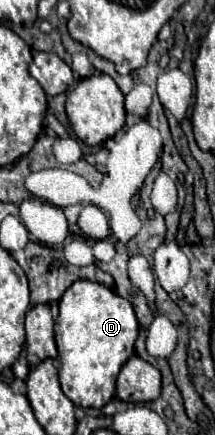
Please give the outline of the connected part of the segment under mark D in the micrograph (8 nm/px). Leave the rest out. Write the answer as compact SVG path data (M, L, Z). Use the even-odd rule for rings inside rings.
M91 280L73 282L67 292L59 300L59 316L55 320L55 342L59 350L59 382L63 386L63 394L81 408L103 408L115 396L115 380L121 366L135 354L135 341L139 334L139 324L129 300L121 298L113 290L103 284Z

